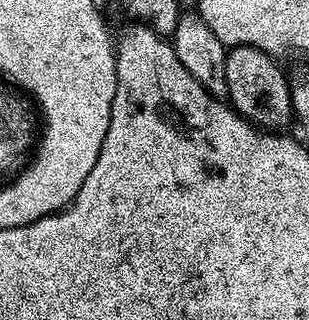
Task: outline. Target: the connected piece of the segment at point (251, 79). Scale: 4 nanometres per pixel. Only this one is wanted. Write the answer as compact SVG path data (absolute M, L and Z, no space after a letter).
M248 44L232 47L225 62L225 82L229 103L240 116L264 130L283 130L293 120L291 85L288 73L279 69L280 61Z

